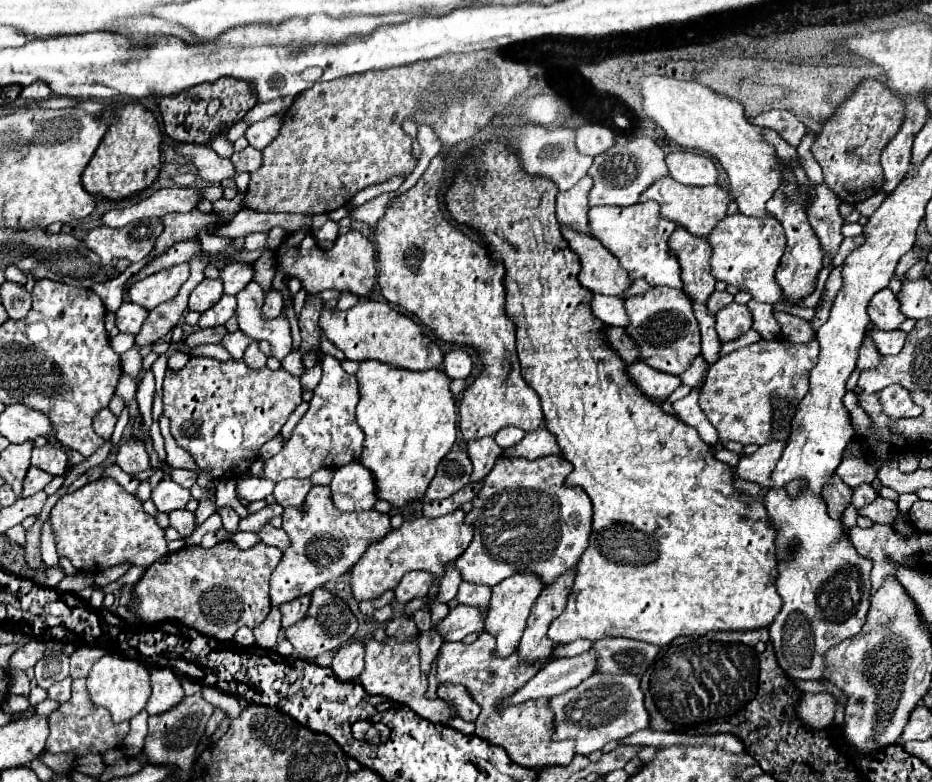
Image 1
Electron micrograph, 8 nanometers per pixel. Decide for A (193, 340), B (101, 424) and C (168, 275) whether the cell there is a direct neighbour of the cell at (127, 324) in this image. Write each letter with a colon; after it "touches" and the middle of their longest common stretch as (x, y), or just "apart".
A: apart
B: apart
C: touches (140, 305)

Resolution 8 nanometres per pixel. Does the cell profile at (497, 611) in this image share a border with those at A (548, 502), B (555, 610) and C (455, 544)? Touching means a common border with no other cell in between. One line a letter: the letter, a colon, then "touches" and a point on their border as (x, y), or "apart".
A: touches (519, 572)
B: touches (527, 617)
C: apart

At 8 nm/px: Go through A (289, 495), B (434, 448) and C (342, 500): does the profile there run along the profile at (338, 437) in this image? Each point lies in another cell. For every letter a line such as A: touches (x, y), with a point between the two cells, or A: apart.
A: touches (292, 478)
B: touches (355, 418)
C: touches (346, 464)

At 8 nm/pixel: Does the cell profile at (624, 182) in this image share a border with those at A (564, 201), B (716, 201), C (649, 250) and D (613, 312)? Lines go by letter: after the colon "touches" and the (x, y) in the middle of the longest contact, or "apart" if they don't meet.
A: touches (589, 190)
B: touches (651, 185)
C: touches (615, 205)
D: apart

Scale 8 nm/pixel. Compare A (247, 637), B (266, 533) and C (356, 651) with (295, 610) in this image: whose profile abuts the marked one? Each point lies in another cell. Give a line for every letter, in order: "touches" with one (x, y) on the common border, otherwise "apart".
A: apart
B: apart
C: apart

